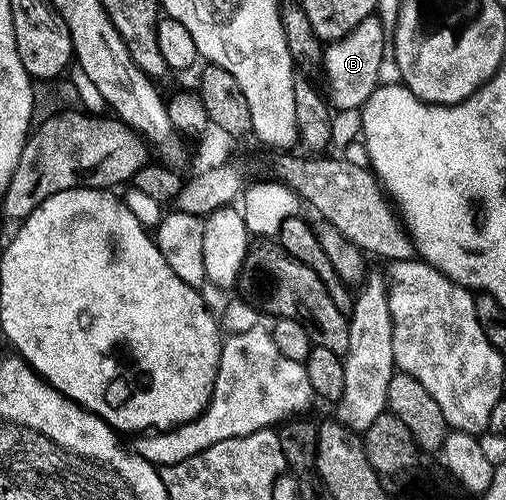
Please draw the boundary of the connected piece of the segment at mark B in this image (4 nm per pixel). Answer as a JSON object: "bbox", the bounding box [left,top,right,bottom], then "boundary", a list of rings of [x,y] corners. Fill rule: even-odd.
{"bbox":[323,17,387,112],"boundary":[[[380,17],[368,19],[343,40],[330,43],[323,54],[323,72],[331,80],[329,100],[338,111],[355,112],[364,109],[366,102],[372,98],[380,87],[380,70],[387,58],[387,28],[380,22]]]}

